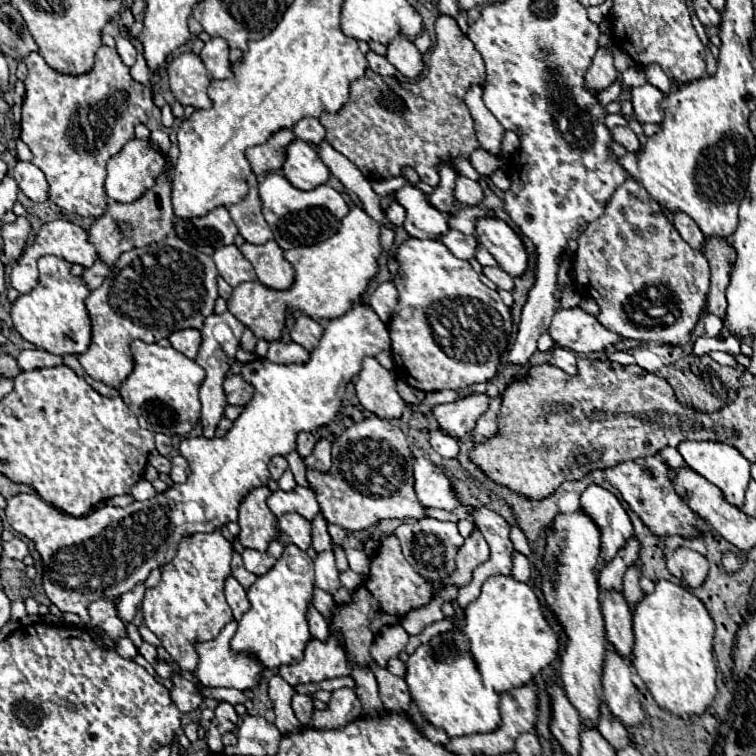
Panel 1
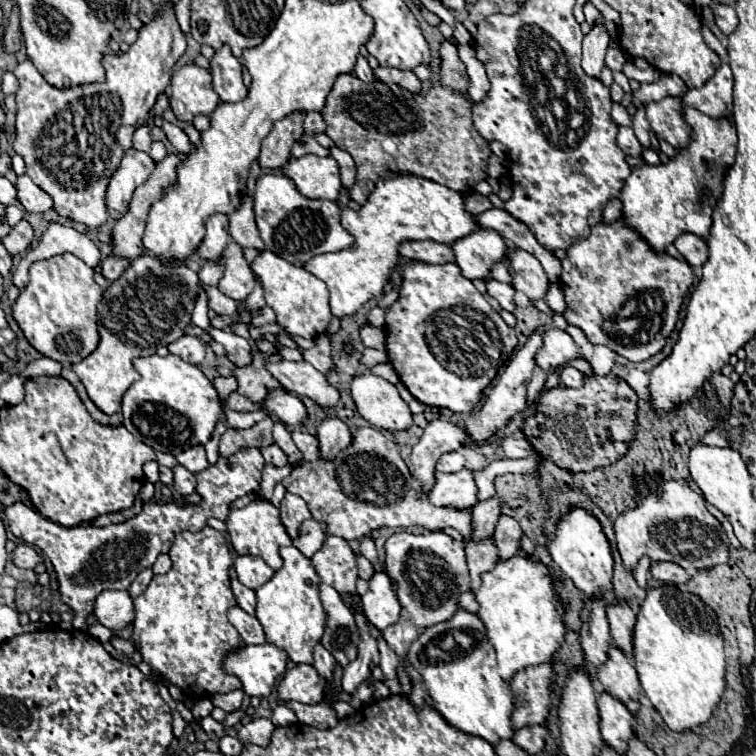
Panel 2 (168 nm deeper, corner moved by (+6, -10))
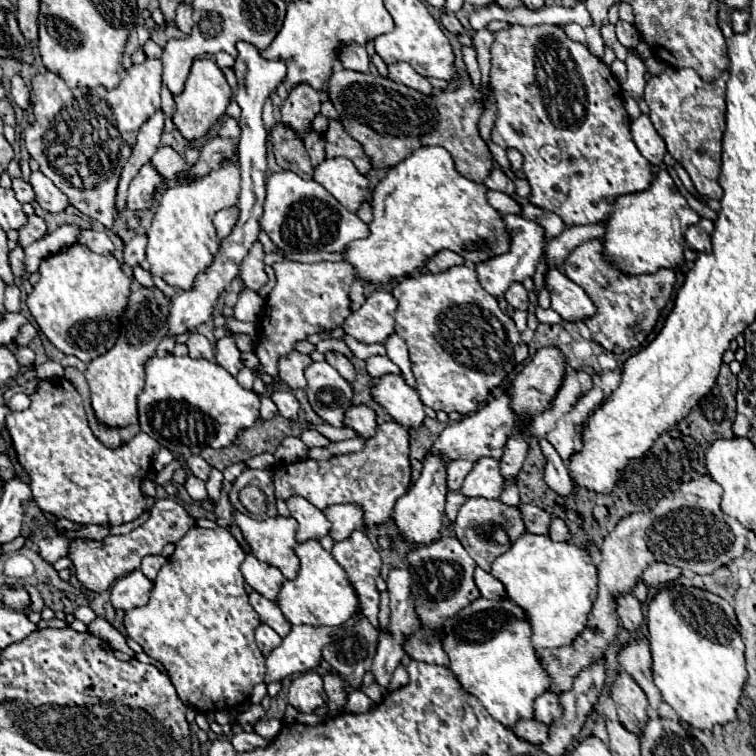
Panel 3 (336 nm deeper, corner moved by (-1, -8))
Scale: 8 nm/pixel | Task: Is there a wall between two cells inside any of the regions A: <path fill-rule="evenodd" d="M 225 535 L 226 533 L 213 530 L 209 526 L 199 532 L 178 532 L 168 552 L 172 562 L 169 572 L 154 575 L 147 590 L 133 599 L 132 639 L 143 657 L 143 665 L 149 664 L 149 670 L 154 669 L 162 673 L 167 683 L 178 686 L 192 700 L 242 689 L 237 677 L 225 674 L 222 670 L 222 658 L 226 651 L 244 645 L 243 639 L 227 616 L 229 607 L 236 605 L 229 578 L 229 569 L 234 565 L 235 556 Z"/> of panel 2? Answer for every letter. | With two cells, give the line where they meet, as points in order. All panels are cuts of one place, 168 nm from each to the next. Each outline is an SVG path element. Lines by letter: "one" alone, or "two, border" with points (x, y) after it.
A: one

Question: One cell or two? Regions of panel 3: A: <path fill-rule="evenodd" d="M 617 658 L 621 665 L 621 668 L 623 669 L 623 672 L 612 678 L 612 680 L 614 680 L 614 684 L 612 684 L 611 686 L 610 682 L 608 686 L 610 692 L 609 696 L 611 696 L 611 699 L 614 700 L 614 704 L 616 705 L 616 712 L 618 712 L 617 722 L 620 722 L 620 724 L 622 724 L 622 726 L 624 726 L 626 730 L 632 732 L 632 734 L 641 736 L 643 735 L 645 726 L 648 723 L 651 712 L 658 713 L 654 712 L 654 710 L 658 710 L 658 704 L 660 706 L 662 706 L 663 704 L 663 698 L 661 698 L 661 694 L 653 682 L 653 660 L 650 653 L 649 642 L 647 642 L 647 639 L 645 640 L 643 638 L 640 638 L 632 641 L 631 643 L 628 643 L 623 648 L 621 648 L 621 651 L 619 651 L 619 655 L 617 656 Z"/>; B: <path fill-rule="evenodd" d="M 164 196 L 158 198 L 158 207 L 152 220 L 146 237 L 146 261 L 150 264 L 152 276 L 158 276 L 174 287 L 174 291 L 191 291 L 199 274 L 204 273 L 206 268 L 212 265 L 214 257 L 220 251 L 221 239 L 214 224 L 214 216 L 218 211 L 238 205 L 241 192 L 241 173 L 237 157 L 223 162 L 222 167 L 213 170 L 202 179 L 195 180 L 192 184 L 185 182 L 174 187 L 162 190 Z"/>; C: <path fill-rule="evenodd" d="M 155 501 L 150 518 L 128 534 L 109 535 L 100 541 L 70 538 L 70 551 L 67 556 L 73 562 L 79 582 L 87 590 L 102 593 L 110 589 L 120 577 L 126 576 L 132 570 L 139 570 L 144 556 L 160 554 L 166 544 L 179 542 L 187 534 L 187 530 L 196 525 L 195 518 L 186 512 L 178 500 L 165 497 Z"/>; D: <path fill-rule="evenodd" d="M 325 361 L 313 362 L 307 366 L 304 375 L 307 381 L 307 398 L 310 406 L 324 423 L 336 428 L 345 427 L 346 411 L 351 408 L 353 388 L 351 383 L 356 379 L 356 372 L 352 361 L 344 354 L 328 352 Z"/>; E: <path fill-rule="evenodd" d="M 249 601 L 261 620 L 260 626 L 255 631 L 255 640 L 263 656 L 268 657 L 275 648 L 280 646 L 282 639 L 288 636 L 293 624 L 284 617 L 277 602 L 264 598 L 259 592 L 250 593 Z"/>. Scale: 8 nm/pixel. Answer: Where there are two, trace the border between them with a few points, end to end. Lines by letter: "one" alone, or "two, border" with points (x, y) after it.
A: two, border (623, 671), (627, 673), (647, 698), (650, 712)
B: one
C: one
D: two, border (324, 361), (327, 361), (350, 383)
E: two, border (261, 623), (269, 625), (282, 638)

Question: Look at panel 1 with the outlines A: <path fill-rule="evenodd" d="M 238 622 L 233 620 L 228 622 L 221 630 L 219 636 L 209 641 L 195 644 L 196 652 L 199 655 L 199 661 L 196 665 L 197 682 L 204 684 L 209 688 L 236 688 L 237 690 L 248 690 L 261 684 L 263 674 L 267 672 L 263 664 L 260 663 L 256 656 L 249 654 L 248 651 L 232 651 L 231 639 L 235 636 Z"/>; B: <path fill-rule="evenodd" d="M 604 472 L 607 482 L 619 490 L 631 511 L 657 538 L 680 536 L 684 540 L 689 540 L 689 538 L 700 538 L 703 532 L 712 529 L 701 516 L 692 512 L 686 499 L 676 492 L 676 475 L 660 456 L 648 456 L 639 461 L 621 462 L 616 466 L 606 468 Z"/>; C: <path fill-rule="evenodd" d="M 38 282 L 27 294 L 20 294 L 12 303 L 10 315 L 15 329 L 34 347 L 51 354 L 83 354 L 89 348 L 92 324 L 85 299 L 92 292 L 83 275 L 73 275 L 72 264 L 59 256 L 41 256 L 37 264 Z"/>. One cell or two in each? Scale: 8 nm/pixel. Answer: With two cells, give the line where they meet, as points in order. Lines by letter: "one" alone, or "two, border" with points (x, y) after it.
A: one
B: one
C: one

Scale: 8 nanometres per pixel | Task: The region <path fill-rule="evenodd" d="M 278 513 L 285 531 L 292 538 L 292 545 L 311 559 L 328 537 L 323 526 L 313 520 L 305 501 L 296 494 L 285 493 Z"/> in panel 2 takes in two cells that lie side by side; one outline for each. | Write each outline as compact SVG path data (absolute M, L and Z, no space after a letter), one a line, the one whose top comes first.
M286 492L285 497L281 500L278 513L285 531L292 539L296 538L303 521L311 518L311 513L309 513L305 501L302 501L296 494L290 494L289 492Z
M311 517L309 520L303 521L300 525L296 538L292 539L292 545L301 551L306 558L314 556L321 548L322 542L325 541L328 534L325 533L320 522L316 522Z

